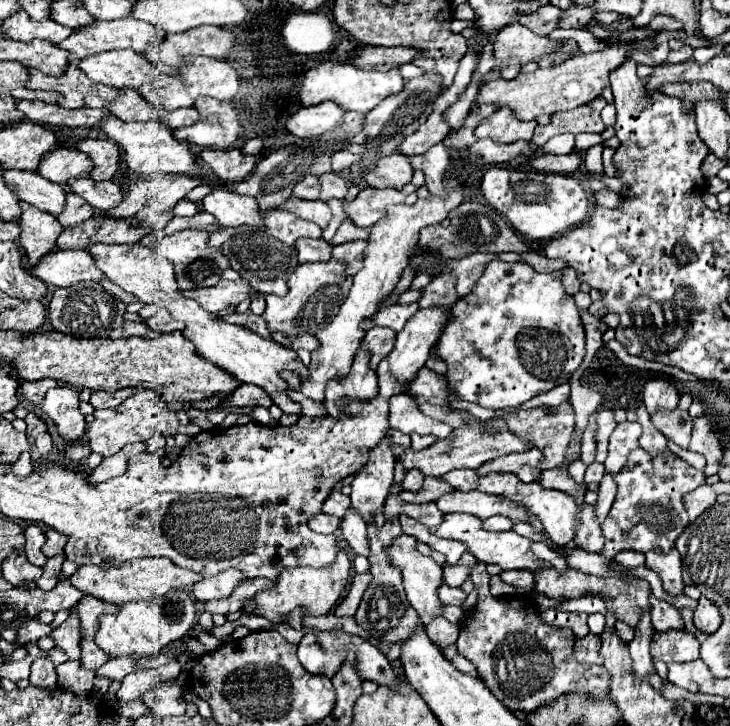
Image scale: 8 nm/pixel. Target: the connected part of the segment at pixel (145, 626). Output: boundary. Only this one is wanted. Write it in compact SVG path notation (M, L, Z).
M170 590L162 598L134 600L118 608L116 614L100 616L100 630L96 634L96 644L108 652L112 658L124 654L154 656L160 650L176 644L194 626L196 604L188 590Z

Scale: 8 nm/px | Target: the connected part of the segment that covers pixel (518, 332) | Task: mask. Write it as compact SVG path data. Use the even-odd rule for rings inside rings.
M492 260L472 292L458 300L458 314L452 314L436 346L436 356L440 356L448 366L446 382L452 394L484 408L504 410L518 408L530 398L568 382L586 354L584 340L586 334L580 310L574 304L574 298L564 292L560 272L540 274L524 262L510 264Z

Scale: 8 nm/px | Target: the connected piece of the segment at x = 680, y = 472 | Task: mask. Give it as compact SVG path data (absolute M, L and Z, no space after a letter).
M634 450L628 458L628 466L614 476L616 484L618 484L618 492L612 504L612 510L608 514L608 518L602 524L602 534L604 534L604 548L600 554L604 554L606 558L614 558L618 552L624 550L636 550L636 552L648 552L648 550L670 550L672 544L676 542L676 538L684 532L684 528L688 526L688 514L686 508L682 504L682 496L690 490L696 490L698 486L704 484L706 476L704 472L694 470L688 462L684 462L682 458L676 458L672 454L660 454L656 458L652 458L648 452L644 450Z

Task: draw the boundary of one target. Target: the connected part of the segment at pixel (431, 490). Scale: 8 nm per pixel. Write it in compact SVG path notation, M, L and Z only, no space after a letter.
M424 478L424 486L418 492L400 492L400 498L404 502L412 502L412 504L424 504L424 502L434 502L434 498L440 498L448 492L452 492L454 488L438 478Z

